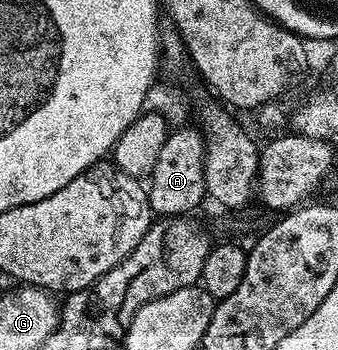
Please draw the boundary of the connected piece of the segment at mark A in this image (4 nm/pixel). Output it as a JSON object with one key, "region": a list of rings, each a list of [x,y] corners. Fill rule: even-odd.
{"region":[[[179,125],[170,132],[157,157],[157,165],[149,177],[147,196],[151,202],[152,212],[159,217],[187,217],[207,195],[205,185],[205,149],[206,142],[198,126]]]}

